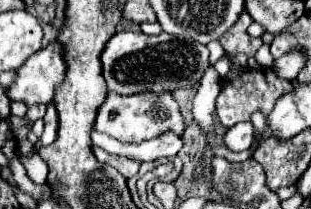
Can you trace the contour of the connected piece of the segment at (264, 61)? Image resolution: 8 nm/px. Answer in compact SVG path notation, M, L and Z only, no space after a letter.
M262 45L262 47L256 51L256 61L258 61L262 67L272 67L272 65L274 65L274 57L272 57L268 45Z

